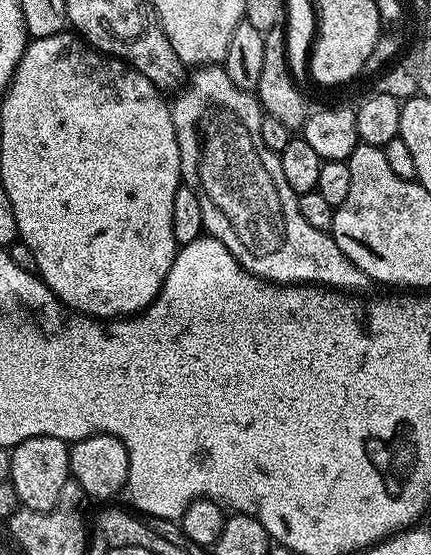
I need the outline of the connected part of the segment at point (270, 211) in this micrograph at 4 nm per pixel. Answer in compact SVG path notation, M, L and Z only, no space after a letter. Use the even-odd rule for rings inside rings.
M217 63L211 65L202 65L194 68L193 73L184 78L183 84L176 90L175 96L172 98L169 110L171 111L171 119L175 127L175 135L179 143L179 159L181 160L181 180L191 191L200 193L202 198L210 206L221 212L221 217L227 224L233 228L233 233L216 234L217 241L223 243L227 247L227 251L240 263L241 267L252 273L253 276L261 278L263 281L272 281L282 287L287 285L302 285L308 287L324 287L330 291L340 291L345 295L357 295L360 289L370 288L371 282L369 277L359 271L359 267L355 267L355 263L351 263L343 255L343 251L339 251L339 247L335 243L335 239L329 233L319 231L315 227L310 227L307 219L303 219L303 214L299 211L298 195L291 189L287 183L286 176L283 175L283 167L281 166L281 158L275 151L271 151L271 147L267 147L267 143L263 143L263 135L261 134L261 118L263 110L261 102L250 90L235 87L235 83L231 83L231 75L227 75L227 71Z

